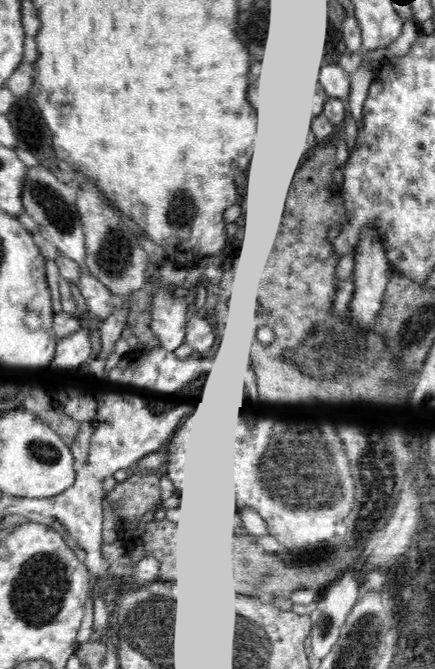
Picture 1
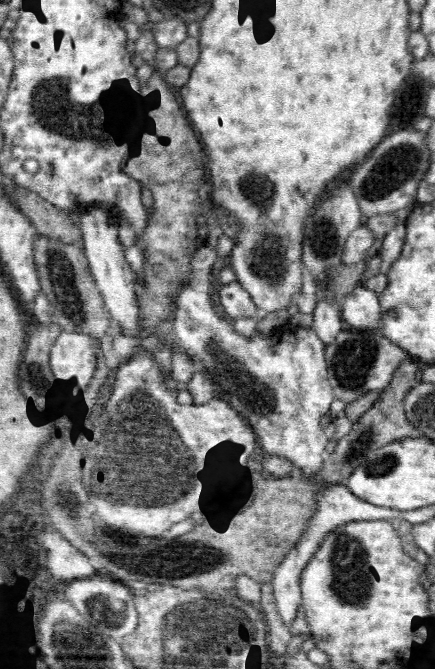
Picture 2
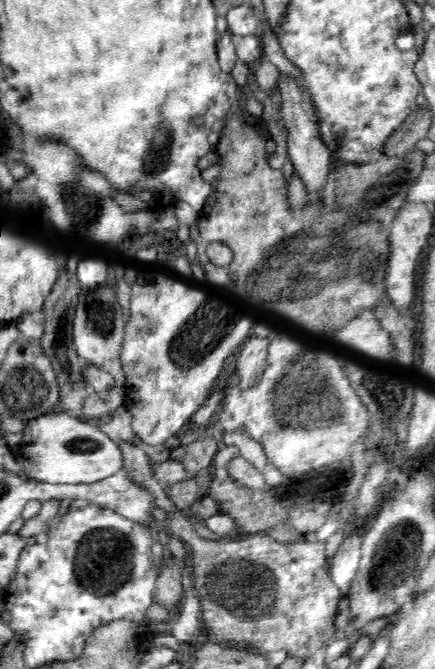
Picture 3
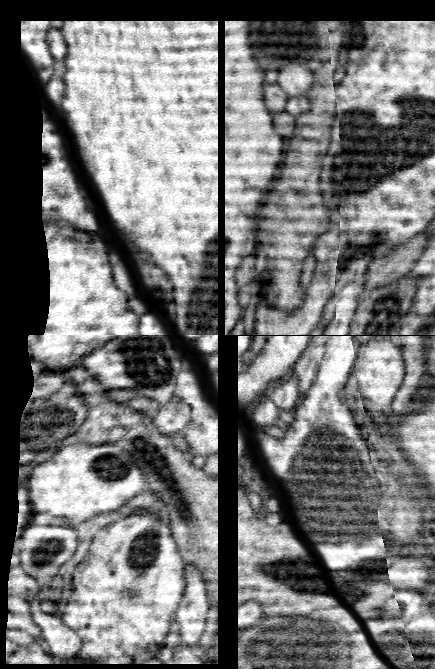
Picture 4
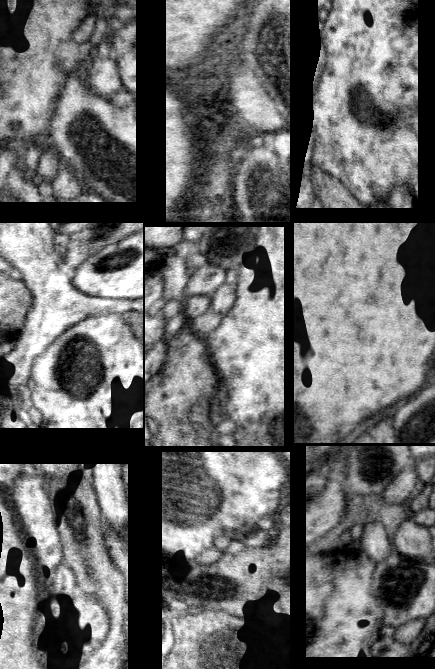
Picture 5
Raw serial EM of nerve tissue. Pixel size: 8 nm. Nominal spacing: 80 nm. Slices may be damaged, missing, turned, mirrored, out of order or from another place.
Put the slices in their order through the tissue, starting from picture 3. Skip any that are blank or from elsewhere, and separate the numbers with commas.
3, 1, 5, 2, 4

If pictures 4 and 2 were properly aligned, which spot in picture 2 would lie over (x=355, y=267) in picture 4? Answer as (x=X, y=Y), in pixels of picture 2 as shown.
(x=102, y=240)

